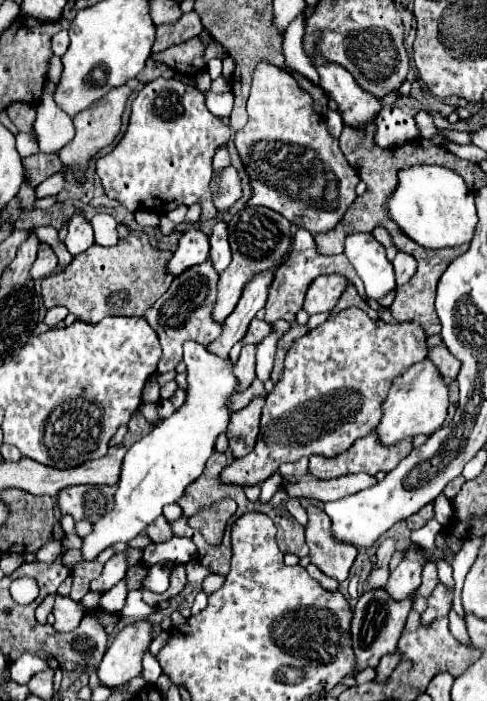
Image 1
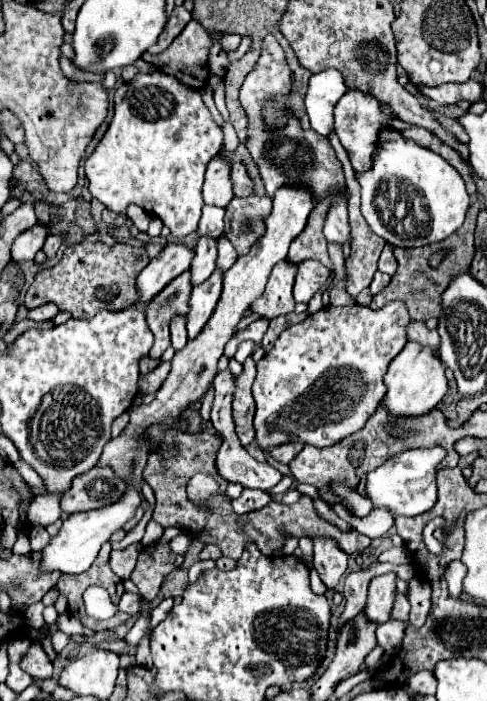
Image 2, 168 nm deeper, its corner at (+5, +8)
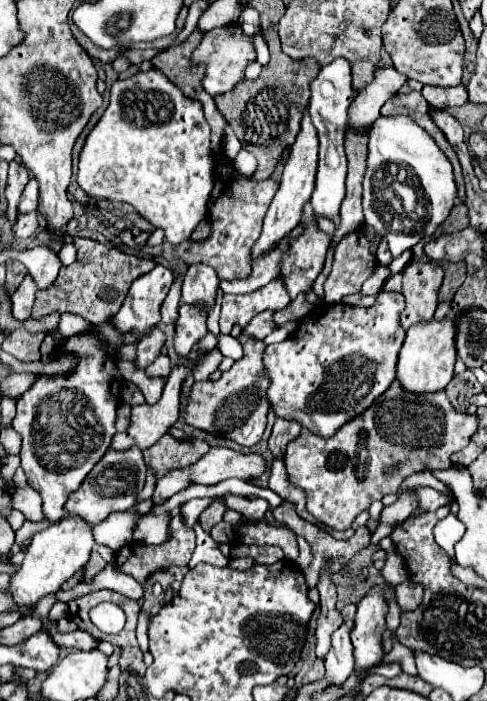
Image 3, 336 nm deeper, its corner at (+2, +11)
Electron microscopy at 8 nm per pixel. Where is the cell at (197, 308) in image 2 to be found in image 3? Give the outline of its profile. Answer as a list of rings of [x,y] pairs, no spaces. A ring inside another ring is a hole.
[[[180,304],[176,332],[174,332],[174,350],[180,358],[186,358],[192,346],[206,334],[206,312],[198,306]]]

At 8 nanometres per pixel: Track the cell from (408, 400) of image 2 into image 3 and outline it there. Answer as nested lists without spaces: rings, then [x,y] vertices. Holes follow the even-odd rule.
[[[432,318],[428,324],[414,324],[408,328],[404,346],[398,358],[398,380],[410,392],[438,392],[444,390],[452,380],[454,362],[456,362],[456,324],[454,318],[436,320]]]

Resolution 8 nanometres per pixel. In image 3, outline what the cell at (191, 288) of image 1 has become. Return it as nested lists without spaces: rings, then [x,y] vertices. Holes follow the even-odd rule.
[[[154,328],[152,332],[148,332],[138,344],[136,344],[136,368],[144,370],[148,364],[154,362],[154,358],[160,354],[160,346],[164,344],[164,332]]]

